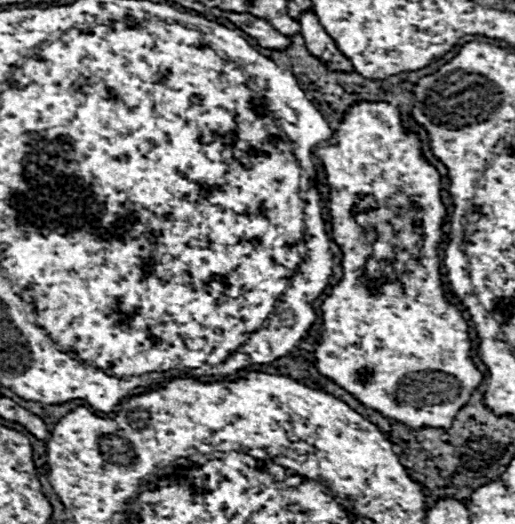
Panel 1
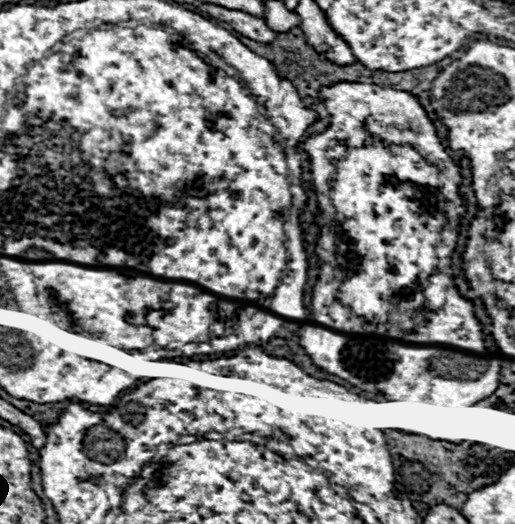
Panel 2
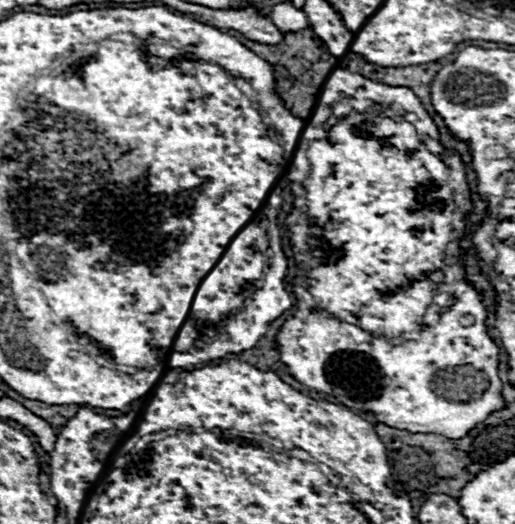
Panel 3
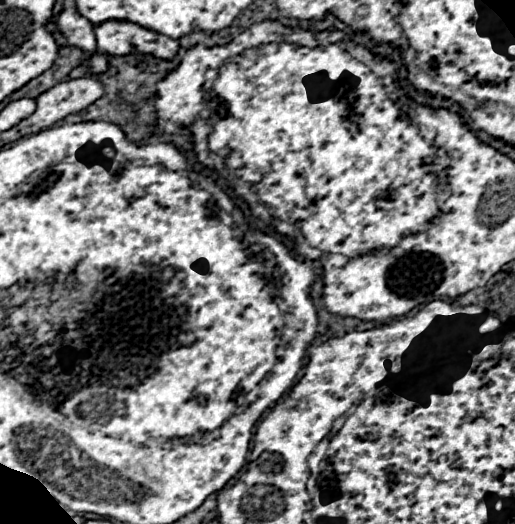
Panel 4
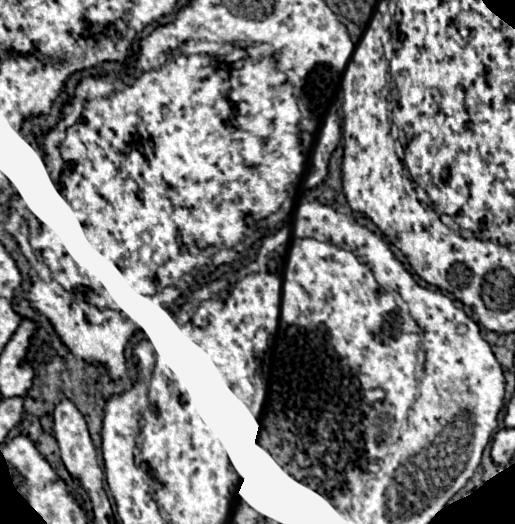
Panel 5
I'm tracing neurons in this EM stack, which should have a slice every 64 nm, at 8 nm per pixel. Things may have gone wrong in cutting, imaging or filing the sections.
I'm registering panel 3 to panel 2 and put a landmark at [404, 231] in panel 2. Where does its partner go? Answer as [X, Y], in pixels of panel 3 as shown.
[395, 229]

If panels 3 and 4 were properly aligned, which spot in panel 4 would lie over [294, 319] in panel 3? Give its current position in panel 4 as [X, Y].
[335, 274]

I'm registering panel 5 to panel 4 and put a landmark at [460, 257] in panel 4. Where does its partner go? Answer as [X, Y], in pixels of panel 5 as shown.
[313, 44]

